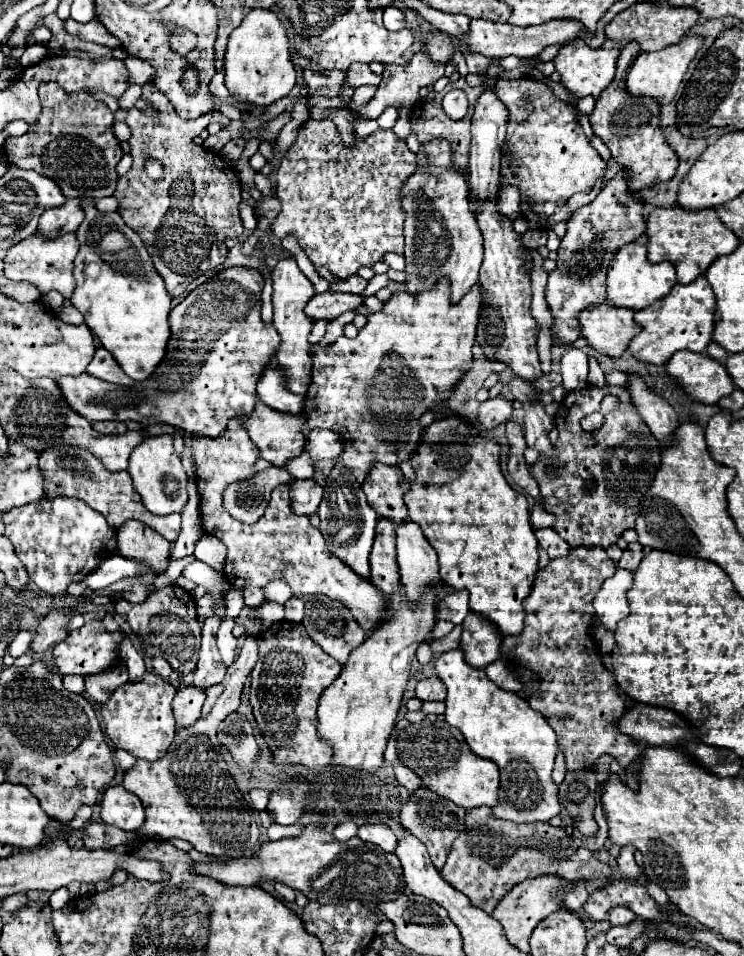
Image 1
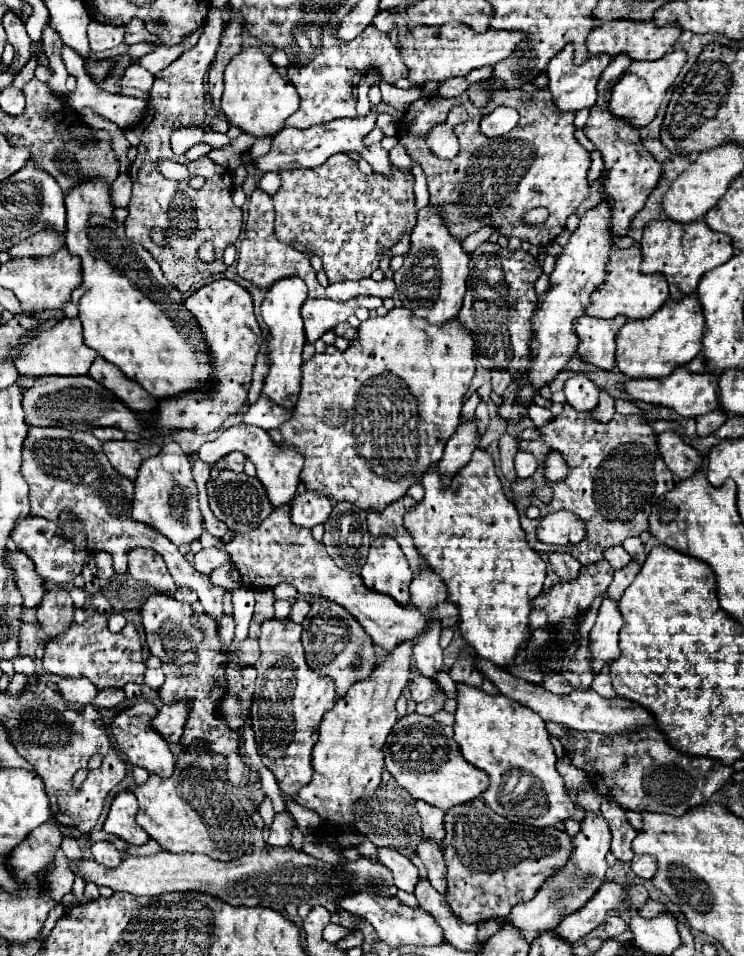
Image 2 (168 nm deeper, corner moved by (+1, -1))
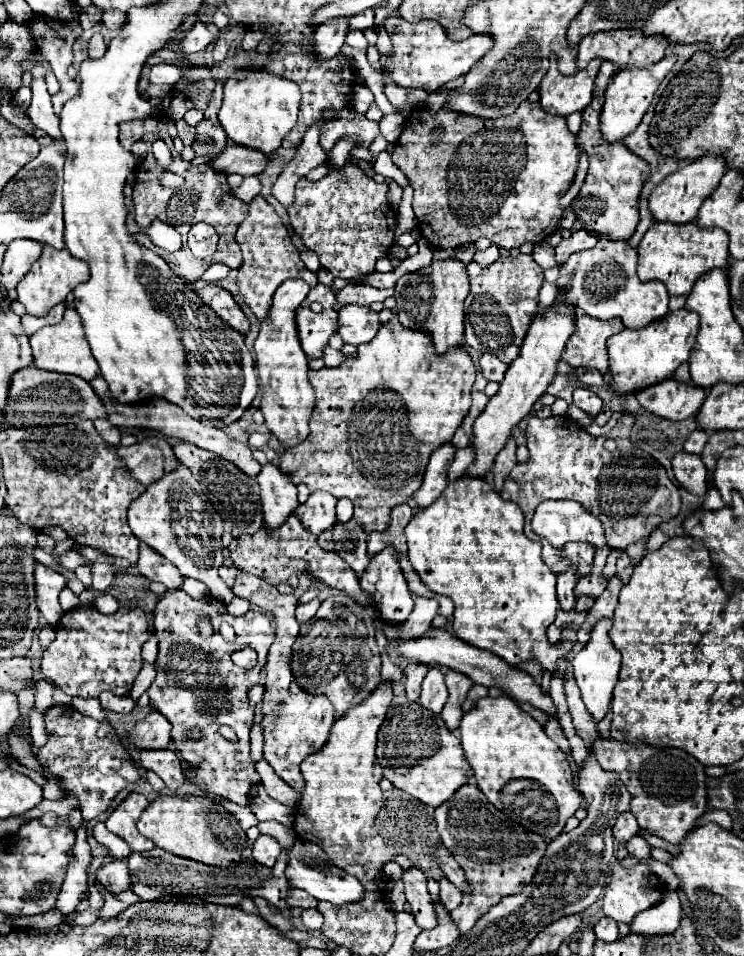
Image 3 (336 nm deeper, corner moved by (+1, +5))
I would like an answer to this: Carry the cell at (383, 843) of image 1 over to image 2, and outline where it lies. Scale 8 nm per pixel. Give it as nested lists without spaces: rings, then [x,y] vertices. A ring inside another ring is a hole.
[[[377,848],[377,858],[393,872],[399,890],[413,892],[417,884],[417,866],[407,856],[403,856],[399,850],[393,848]]]

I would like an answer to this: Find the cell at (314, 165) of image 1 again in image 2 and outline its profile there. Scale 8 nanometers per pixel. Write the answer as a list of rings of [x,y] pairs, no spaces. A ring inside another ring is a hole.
[[[343,154],[343,156],[331,156],[325,164],[317,166],[317,168],[281,170],[279,176],[281,176],[281,188],[273,194],[273,204],[275,204],[275,212],[277,212],[277,218],[275,218],[275,236],[277,236],[277,240],[283,242],[283,244],[289,244],[289,246],[301,244],[303,248],[307,248],[307,250],[311,250],[313,254],[317,254],[317,256],[323,260],[323,270],[325,270],[325,274],[327,274],[327,278],[329,278],[331,284],[333,284],[333,282],[347,282],[347,280],[369,278],[369,276],[373,274],[373,270],[379,268],[377,252],[379,252],[381,248],[391,248],[391,246],[395,246],[395,244],[403,238],[403,234],[405,234],[407,230],[413,230],[413,226],[415,226],[415,222],[417,222],[417,206],[415,206],[415,194],[413,194],[415,178],[413,178],[409,172],[403,172],[403,170],[399,170],[399,168],[391,168],[391,174],[389,174],[389,176],[377,174],[377,172],[365,176],[365,174],[359,172],[357,164],[355,164],[347,154]]]

